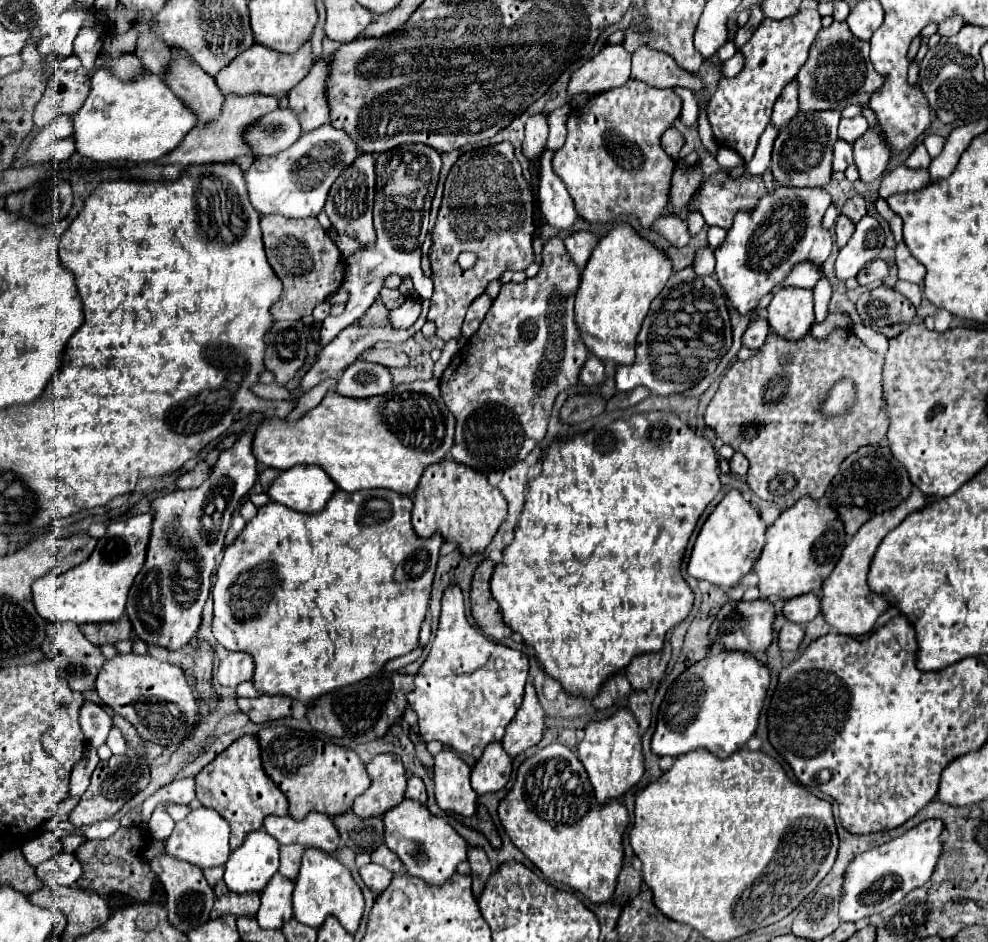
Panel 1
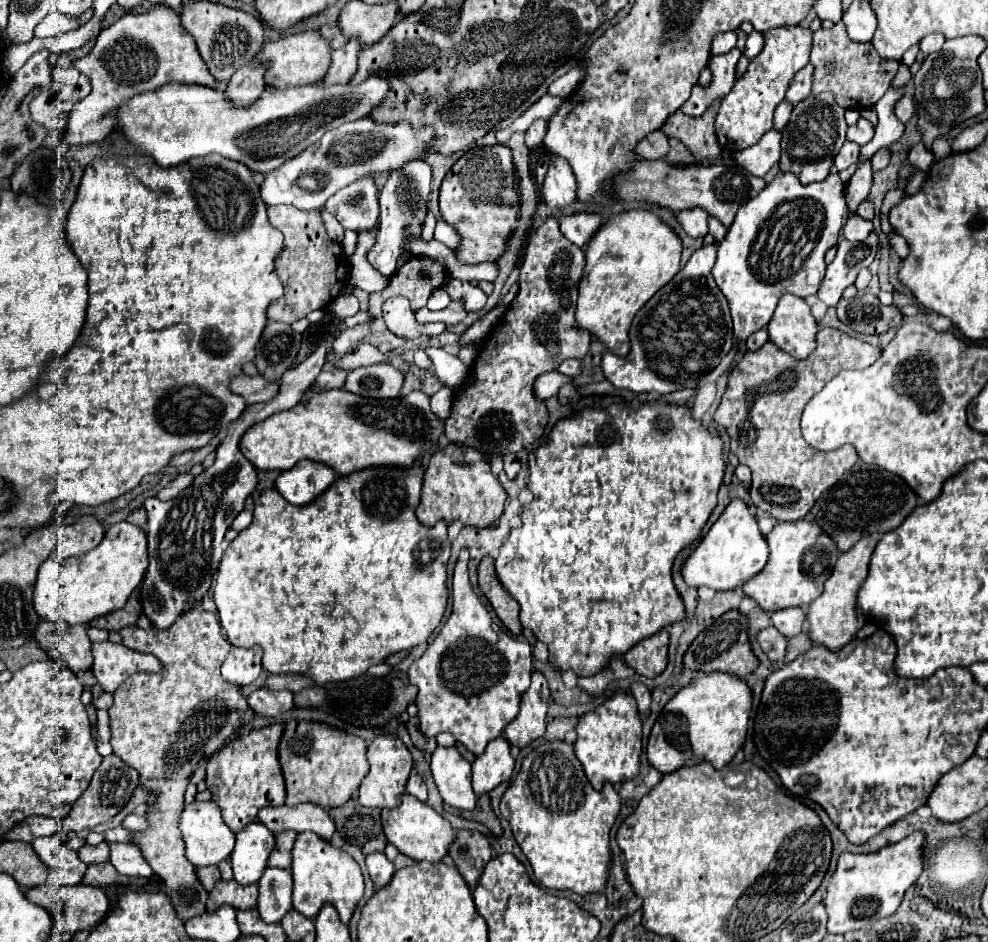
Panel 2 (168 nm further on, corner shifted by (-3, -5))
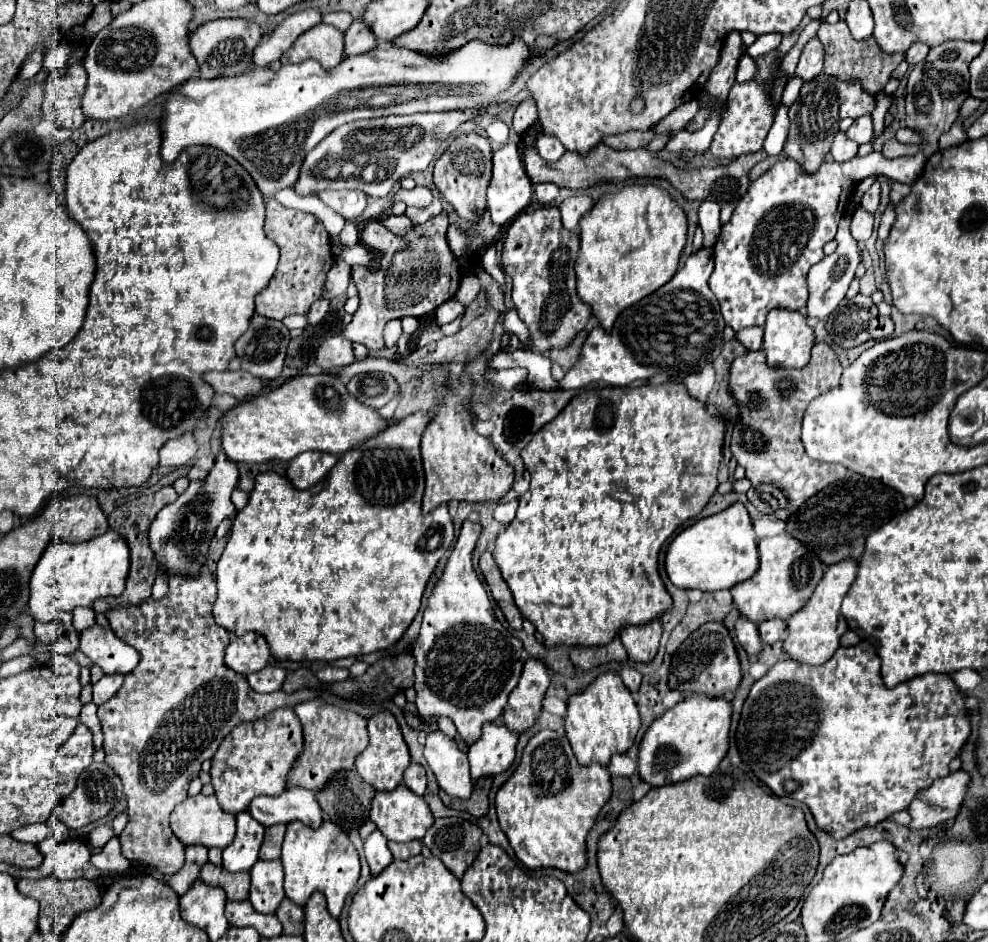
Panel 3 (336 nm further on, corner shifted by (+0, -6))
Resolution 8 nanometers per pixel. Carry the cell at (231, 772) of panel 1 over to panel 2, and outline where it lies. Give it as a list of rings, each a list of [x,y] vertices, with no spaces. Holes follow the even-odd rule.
[[[271,724],[261,730],[251,730],[249,734],[235,738],[231,744],[227,744],[223,750],[219,750],[217,756],[211,758],[211,762],[207,764],[207,778],[205,778],[207,790],[213,796],[211,800],[215,800],[217,806],[221,808],[225,824],[235,834],[241,832],[247,824],[255,822],[261,808],[285,804],[285,782],[283,782],[283,774],[281,774],[281,768],[277,762],[277,746],[279,746],[281,732],[283,732],[283,724]]]

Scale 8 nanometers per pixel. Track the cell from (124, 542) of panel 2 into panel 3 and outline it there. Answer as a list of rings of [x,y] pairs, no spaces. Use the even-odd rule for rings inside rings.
[[[114,533],[92,537],[82,543],[68,543],[64,539],[52,541],[42,553],[30,577],[30,613],[36,621],[54,621],[56,611],[74,611],[74,607],[92,607],[96,597],[120,595],[126,587],[130,567],[130,553],[126,541]]]

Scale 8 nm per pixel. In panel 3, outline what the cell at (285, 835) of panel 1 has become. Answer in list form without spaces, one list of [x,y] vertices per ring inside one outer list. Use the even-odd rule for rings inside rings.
[[[290,787],[278,797],[254,797],[248,811],[264,827],[294,819],[310,827],[318,827],[322,823],[322,809],[316,805],[314,793],[304,787]]]

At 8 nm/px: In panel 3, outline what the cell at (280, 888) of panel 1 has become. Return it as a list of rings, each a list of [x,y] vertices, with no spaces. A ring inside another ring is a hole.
[[[262,861],[250,869],[250,903],[258,913],[274,913],[284,899],[284,871],[280,861]]]

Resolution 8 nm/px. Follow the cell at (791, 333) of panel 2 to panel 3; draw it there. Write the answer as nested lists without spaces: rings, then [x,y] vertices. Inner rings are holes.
[[[774,309],[766,319],[764,353],[770,367],[800,369],[810,361],[814,331],[798,311]]]

